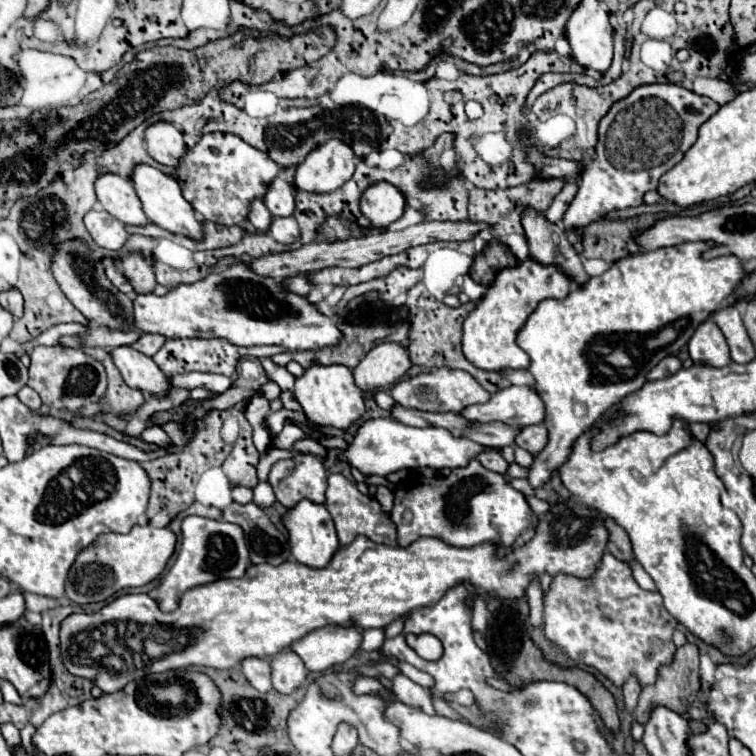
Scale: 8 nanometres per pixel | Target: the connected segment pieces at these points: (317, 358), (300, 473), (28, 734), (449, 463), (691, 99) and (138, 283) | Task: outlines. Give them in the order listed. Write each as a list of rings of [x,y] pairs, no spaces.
[[[377,291],[351,299],[347,307],[339,309],[337,315],[333,315],[331,319],[335,321],[335,325],[339,325],[339,331],[343,333],[339,345],[329,345],[327,349],[317,349],[317,351],[287,353],[289,361],[297,361],[301,367],[311,367],[313,363],[323,363],[323,365],[343,363],[349,369],[353,369],[377,343],[393,341],[407,345],[407,329],[411,329],[411,325],[407,325],[407,311],[403,311],[403,307],[393,307],[391,303],[383,301]]]
[[[297,453],[291,459],[277,461],[269,471],[269,485],[281,505],[293,507],[301,499],[325,501],[327,473],[323,463],[309,453]]]
[[[27,723],[23,729],[20,729],[21,744],[27,753],[33,753],[31,738],[34,733],[35,727],[31,723]]]
[[[369,419],[363,421],[355,435],[353,441],[347,443],[345,451],[339,451],[339,461],[349,463],[351,467],[359,469],[361,473],[371,473],[371,475],[391,475],[399,469],[417,469],[417,467],[433,467],[433,469],[455,469],[463,467],[469,463],[473,455],[483,451],[485,447],[471,441],[471,439],[457,439],[453,437],[447,429],[439,427],[407,427],[399,421],[393,419]]]
[[[641,85],[633,89],[625,99],[611,105],[611,111],[601,119],[599,123],[599,141],[595,147],[593,161],[585,167],[579,183],[579,191],[575,199],[571,201],[563,223],[567,231],[571,229],[583,229],[591,221],[607,215],[611,209],[627,209],[627,207],[639,207],[643,203],[643,195],[647,191],[657,189],[659,179],[665,171],[669,171],[677,161],[685,157],[685,153],[691,149],[691,145],[697,139],[699,127],[717,113],[719,103],[715,103],[711,97],[697,95],[685,87],[679,85]]]
[[[127,253],[121,257],[121,271],[133,283],[135,293],[149,293],[157,285],[153,265],[141,253]]]

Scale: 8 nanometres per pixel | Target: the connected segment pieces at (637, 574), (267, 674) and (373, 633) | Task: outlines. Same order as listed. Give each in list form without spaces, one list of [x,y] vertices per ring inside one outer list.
[[[635,561],[635,565],[631,565],[631,569],[633,569],[633,577],[635,577],[635,581],[637,581],[643,589],[649,589],[649,591],[655,591],[655,589],[657,589],[655,583],[651,581],[649,573],[643,569],[643,565],[639,565],[639,561]]]
[[[247,657],[241,661],[243,673],[249,679],[249,683],[257,689],[257,691],[271,691],[271,667],[267,659],[259,659],[259,657]]]
[[[365,629],[365,631],[363,631],[361,649],[365,649],[365,651],[381,649],[383,639],[385,639],[385,629]]]

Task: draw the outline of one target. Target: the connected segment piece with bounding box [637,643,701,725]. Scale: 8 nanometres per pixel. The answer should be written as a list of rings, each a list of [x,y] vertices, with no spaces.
[[[685,643],[683,647],[679,647],[675,651],[675,657],[671,661],[671,665],[661,665],[659,667],[659,677],[653,685],[645,685],[639,697],[639,705],[637,705],[637,721],[645,725],[645,721],[649,719],[651,707],[657,705],[665,705],[669,709],[673,709],[675,713],[683,713],[687,709],[687,705],[697,697],[697,691],[701,689],[701,679],[699,679],[699,649],[695,643]]]

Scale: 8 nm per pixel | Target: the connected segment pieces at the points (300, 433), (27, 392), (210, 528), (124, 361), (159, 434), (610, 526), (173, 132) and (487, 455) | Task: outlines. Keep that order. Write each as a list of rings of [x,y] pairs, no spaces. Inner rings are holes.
[[[287,421],[285,423],[285,427],[283,427],[283,431],[275,437],[275,447],[283,447],[283,449],[291,449],[291,445],[297,441],[297,439],[303,439],[305,437],[305,431],[297,425],[297,423],[293,423],[293,421]]]
[[[23,387],[19,393],[17,393],[17,397],[23,401],[23,405],[27,405],[29,409],[39,409],[39,405],[41,405],[41,399],[39,399],[39,395],[31,389],[31,387]]]
[[[191,515],[183,519],[181,531],[183,531],[183,541],[175,565],[163,575],[159,593],[155,595],[163,611],[173,611],[179,605],[179,599],[185,591],[217,579],[243,577],[249,567],[249,549],[243,539],[243,529],[239,529],[239,525]]]
[[[131,345],[115,347],[111,351],[111,357],[129,387],[135,387],[139,391],[149,391],[159,397],[167,393],[169,381],[151,357],[139,353]]]
[[[149,425],[139,437],[141,437],[145,443],[155,443],[155,445],[159,445],[159,447],[163,447],[163,449],[171,447],[171,439],[169,439],[167,433],[165,433],[161,427],[157,427],[157,425]]]
[[[603,517],[603,521],[607,521],[607,531],[611,533],[607,549],[621,561],[631,561],[633,559],[633,551],[631,551],[631,543],[627,533],[609,517]]]
[[[157,121],[145,129],[147,153],[161,165],[177,167],[177,161],[185,153],[183,133],[171,125],[171,121]]]
[[[485,449],[483,453],[479,453],[477,457],[487,469],[491,471],[497,471],[497,473],[507,473],[507,461],[503,459],[503,455],[497,451],[497,449]]]

